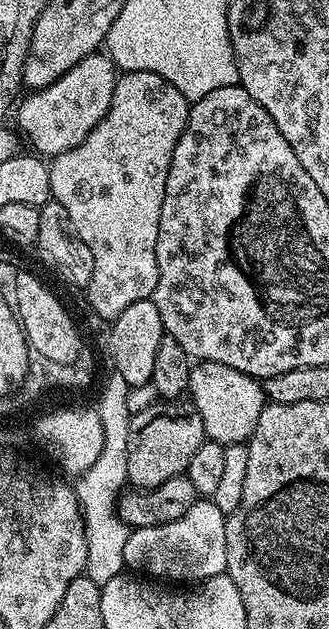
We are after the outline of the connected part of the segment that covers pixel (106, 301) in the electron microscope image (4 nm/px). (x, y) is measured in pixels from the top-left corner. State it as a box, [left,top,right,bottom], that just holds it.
[49,71,191,323]

